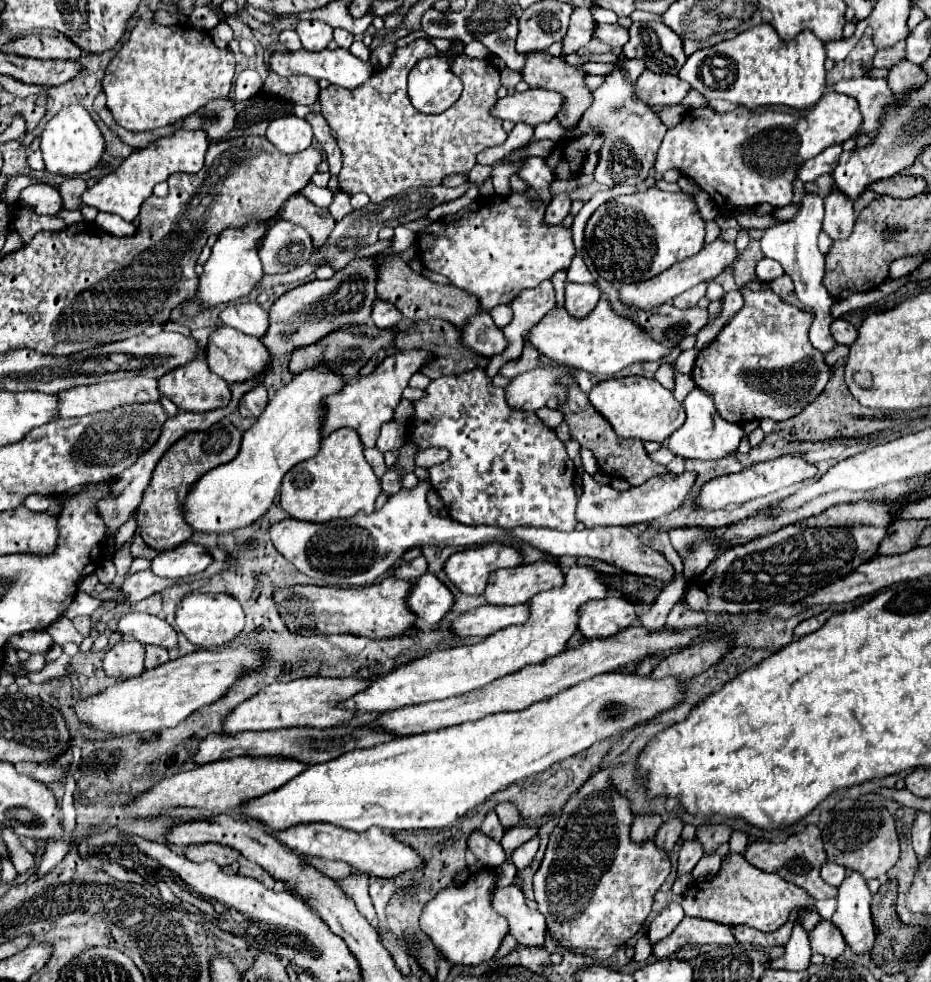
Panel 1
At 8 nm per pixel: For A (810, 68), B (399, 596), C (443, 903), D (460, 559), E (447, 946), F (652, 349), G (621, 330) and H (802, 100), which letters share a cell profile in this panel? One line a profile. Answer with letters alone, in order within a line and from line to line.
A H
B
C E
D
F G

